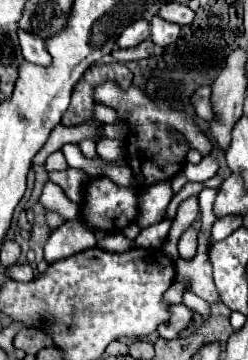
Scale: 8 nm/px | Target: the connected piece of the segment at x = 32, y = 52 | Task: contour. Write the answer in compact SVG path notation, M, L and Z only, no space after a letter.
M17 32L19 34L19 42L21 42L21 50L27 62L35 64L35 66L51 66L51 56L47 54L45 42L39 40L39 36L31 34L31 32Z

